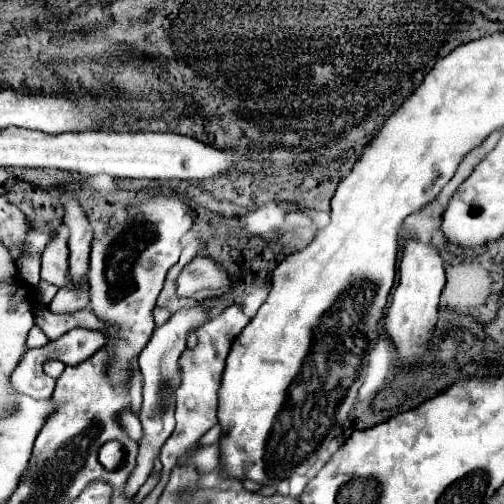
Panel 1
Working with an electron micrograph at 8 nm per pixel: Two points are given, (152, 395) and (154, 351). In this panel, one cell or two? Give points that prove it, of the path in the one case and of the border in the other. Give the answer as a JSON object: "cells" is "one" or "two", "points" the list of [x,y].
{"cells":"one","points":[[149,373]]}

